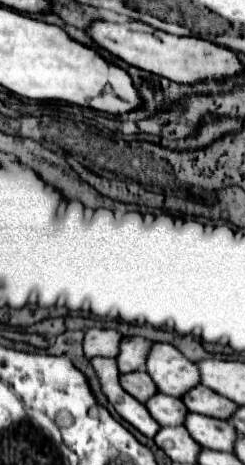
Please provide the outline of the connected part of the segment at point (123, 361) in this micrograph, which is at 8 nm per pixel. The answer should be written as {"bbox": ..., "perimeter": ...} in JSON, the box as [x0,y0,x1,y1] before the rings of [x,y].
{"bbox":[117,337,153,373],"perimeter":[[[125,337],[121,341],[121,353],[117,357],[119,371],[131,373],[131,371],[143,369],[151,347],[153,347],[153,341],[149,341],[145,337]]]}

